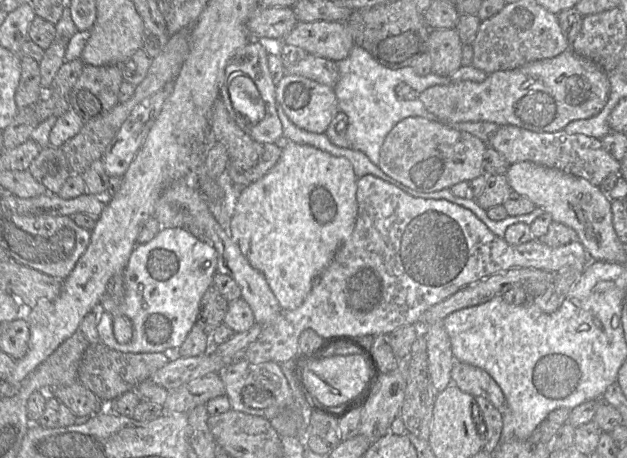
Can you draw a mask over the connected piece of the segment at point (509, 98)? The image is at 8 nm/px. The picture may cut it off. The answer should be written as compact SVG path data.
M571 48L563 53L524 66L496 71L483 82L452 81L425 89L418 98L426 110L447 124L486 121L498 126L514 125L533 132L557 132L569 123L596 116L606 105L610 94L608 74L593 61L577 55Z

